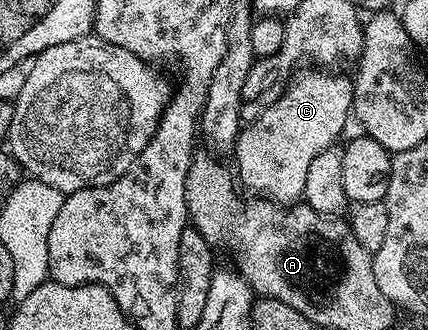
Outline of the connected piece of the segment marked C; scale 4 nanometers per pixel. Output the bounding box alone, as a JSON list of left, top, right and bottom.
[233,68,355,204]

